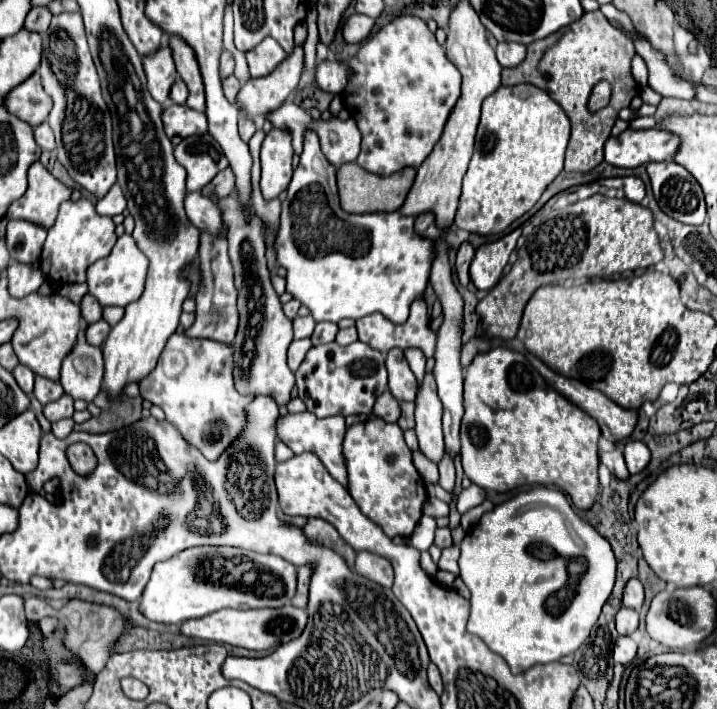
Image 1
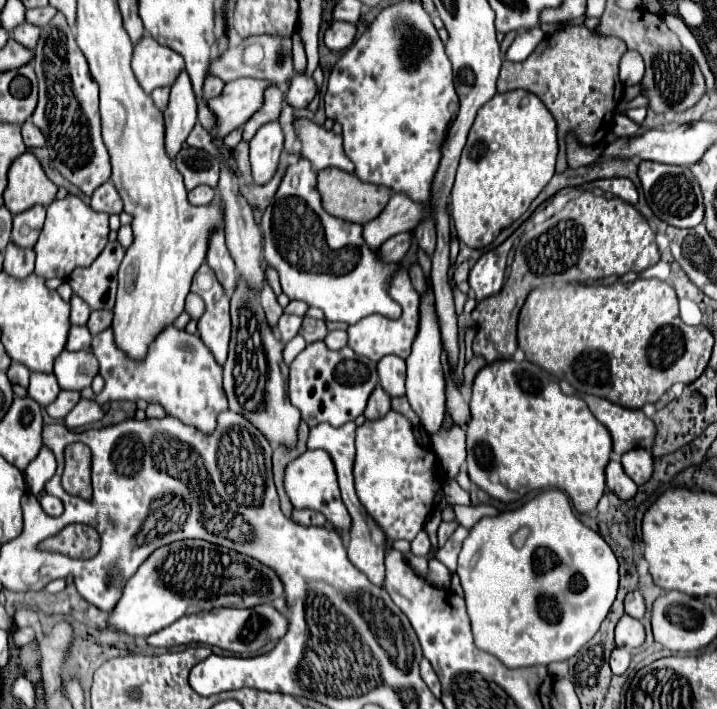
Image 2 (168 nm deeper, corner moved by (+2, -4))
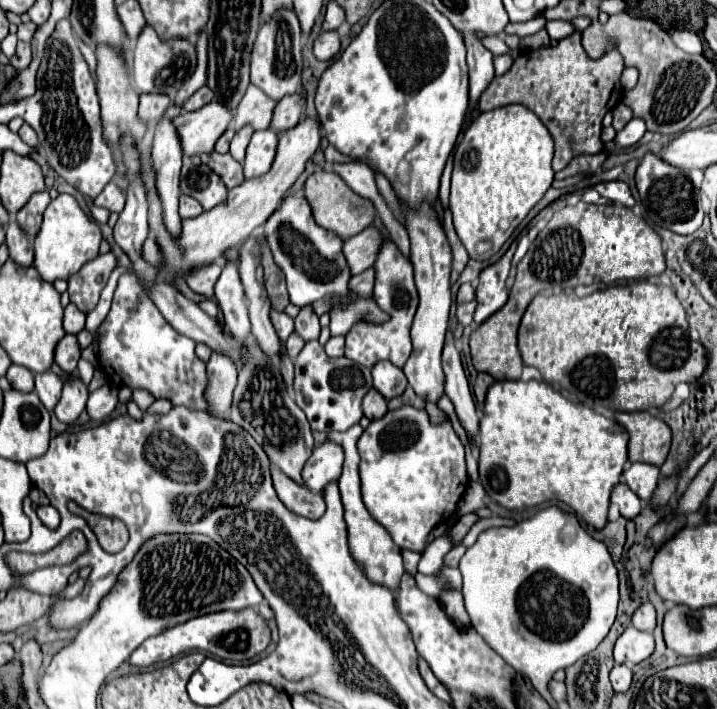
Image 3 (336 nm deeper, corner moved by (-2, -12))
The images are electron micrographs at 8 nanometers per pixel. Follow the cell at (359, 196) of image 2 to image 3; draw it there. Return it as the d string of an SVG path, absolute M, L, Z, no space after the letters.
M323 170L323 172L311 174L307 178L307 182L305 182L305 198L311 204L315 222L321 228L333 230L343 240L347 240L347 238L363 232L367 226L371 226L375 222L375 216L377 216L375 206L371 206L371 202L367 198L351 192L351 188L335 172Z

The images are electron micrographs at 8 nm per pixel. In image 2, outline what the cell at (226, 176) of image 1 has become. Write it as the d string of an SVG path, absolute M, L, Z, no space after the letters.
M197 186L197 188L191 190L189 196L187 196L189 204L193 204L193 206L209 204L213 198L215 198L215 190L211 190L211 188L207 188L207 186Z

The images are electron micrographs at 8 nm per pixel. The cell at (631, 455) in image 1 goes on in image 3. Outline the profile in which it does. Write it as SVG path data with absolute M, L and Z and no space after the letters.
M629 464L629 468L623 472L625 484L643 500L649 502L655 488L657 488L657 478L659 478L659 468L649 466L649 464Z

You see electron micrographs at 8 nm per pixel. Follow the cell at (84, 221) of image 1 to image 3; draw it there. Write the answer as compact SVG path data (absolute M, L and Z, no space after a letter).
M59 194L45 210L41 230L35 238L35 262L33 266L41 274L43 280L55 282L55 280L69 280L75 272L83 268L89 260L99 256L99 244L101 244L101 226L91 220L89 214L81 210L77 200L69 194Z

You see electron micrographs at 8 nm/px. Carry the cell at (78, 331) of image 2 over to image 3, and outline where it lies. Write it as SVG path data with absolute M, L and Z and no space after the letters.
M65 334L55 348L55 364L59 364L65 372L77 372L77 362L81 358L81 346L77 336Z

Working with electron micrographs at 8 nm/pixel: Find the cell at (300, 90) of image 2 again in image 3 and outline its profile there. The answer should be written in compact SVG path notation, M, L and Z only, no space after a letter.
M285 96L283 100L279 100L275 114L273 114L273 122L271 128L279 128L279 130L287 130L293 128L303 116L303 106L301 106L301 96Z

